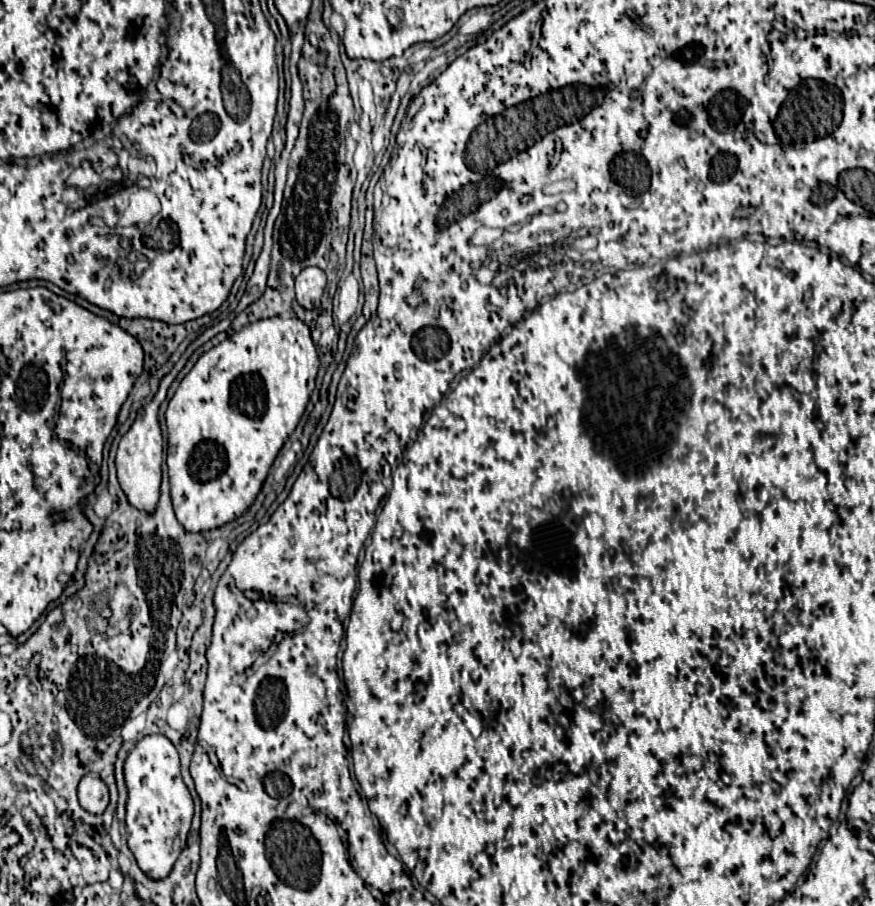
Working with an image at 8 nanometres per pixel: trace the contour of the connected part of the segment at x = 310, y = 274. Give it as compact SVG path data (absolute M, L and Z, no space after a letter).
M306 267L296 277L296 299L304 309L320 307L320 297L326 287L326 273L318 267Z

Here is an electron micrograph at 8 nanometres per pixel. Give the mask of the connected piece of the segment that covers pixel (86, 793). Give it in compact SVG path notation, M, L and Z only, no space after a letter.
M90 773L84 775L78 785L78 801L92 815L104 813L108 807L108 801L110 801L106 783L96 775L90 775Z

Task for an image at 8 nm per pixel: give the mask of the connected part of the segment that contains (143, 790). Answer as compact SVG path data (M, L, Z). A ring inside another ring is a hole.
M148 735L140 739L124 763L124 777L128 785L128 847L136 857L138 867L150 879L164 879L182 851L174 841L178 839L184 843L192 823L192 795L182 781L176 747L164 735Z

